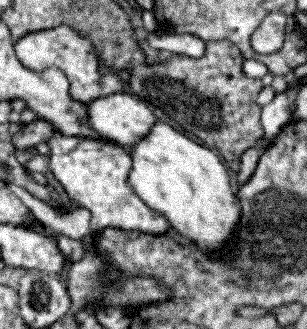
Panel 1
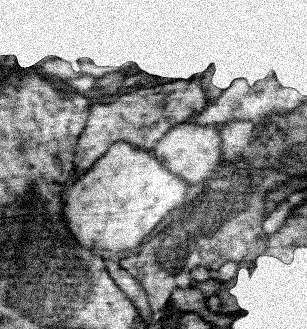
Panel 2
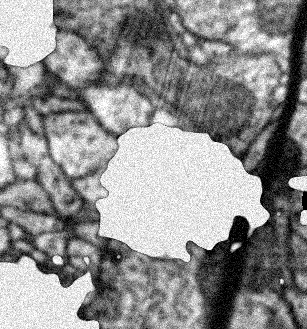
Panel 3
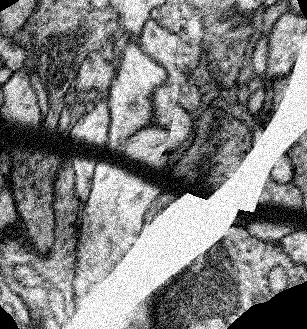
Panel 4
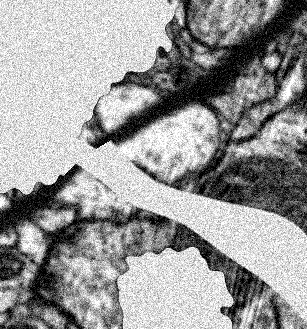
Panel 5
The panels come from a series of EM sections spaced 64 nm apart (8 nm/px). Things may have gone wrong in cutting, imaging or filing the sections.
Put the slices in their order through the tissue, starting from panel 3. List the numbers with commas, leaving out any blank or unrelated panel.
3, 5, 2, 1, 4

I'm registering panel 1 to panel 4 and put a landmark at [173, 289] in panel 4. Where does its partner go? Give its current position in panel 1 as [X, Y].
[257, 239]

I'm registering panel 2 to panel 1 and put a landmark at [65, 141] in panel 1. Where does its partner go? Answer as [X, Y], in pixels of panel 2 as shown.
[183, 103]

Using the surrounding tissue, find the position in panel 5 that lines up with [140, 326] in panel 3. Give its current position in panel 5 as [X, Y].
[69, 306]

